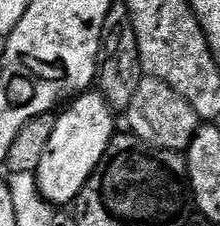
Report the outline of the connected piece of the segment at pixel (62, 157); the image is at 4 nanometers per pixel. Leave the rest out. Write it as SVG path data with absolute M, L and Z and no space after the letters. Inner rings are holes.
M81 93L55 116L56 123L54 119L48 132L46 149L42 153L42 161L34 172L34 182L49 204L75 204L81 189L94 173L98 161L102 161L106 149L117 134L118 128L112 115L114 116L113 108L109 107L103 95Z

